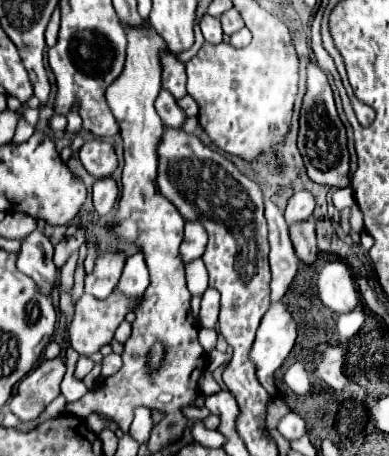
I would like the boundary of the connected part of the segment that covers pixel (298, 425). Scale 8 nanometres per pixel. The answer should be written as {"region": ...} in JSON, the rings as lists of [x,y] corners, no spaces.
{"region":[[[286,413],[280,421],[278,421],[278,431],[286,437],[286,439],[298,439],[302,435],[306,435],[306,423],[300,415],[296,413]]]}

